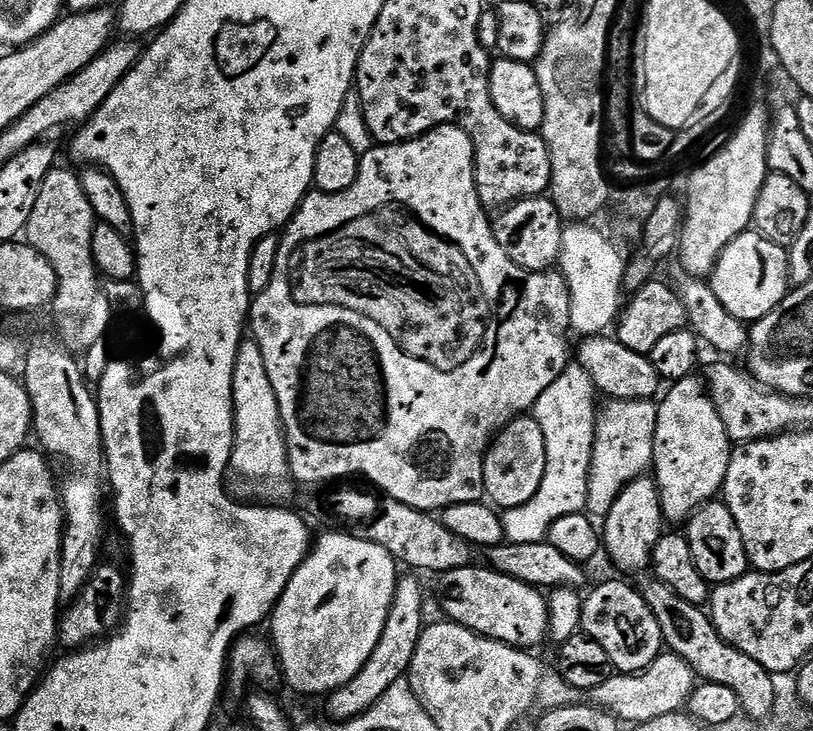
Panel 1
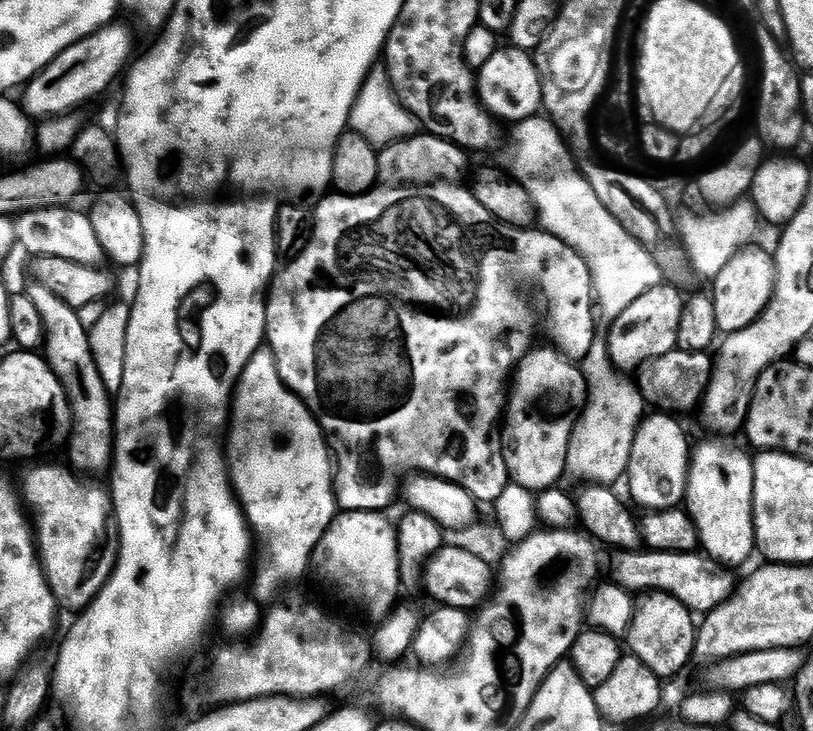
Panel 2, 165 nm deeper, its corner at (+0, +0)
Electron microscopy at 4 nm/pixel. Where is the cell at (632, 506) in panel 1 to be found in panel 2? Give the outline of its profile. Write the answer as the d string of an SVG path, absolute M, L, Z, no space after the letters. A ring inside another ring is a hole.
M668 414L649 415L637 430L630 450L629 466L626 475L626 485L632 491L632 496L641 504L644 510L672 510L683 505L688 490L688 469L690 467L690 452L688 456L688 436L679 424L679 419Z

